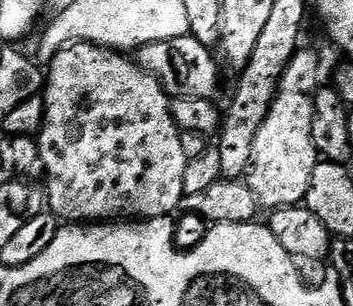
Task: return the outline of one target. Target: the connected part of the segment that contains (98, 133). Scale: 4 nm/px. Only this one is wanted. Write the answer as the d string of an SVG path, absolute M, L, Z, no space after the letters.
M73 43L71 47L64 47L54 57L54 61L47 64L46 78L42 88L44 101L44 124L38 136L42 161L47 175L46 179L46 207L57 220L67 221L72 225L80 225L85 221L143 221L145 219L163 219L171 216L175 207L179 208L184 202L184 178L188 158L182 153L181 128L176 126L176 119L172 116L173 100L170 98L160 80L142 69L135 58L126 56L119 50L110 47L95 47L92 43Z

